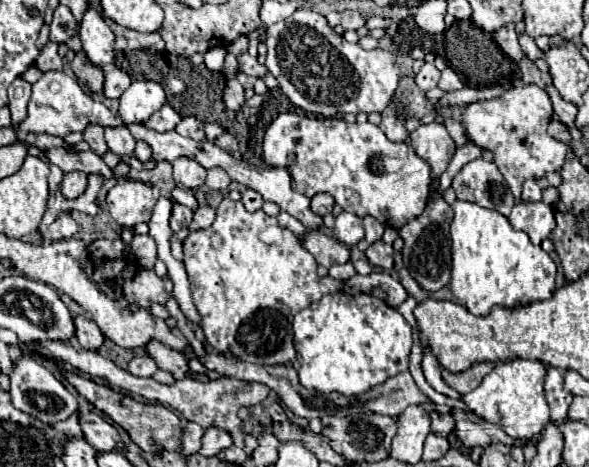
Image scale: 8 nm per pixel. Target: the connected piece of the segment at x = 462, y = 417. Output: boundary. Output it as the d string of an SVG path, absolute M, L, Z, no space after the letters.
M453 410L453 418L455 418L455 424L457 424L457 430L461 430L461 436L459 440L467 446L467 448L473 448L473 446L489 446L493 442L501 442L501 444L517 444L517 446L525 446L527 442L519 442L519 440L513 440L509 438L501 426L497 424L489 424L485 422L483 418L479 418L477 414L473 412L461 412L461 410Z

